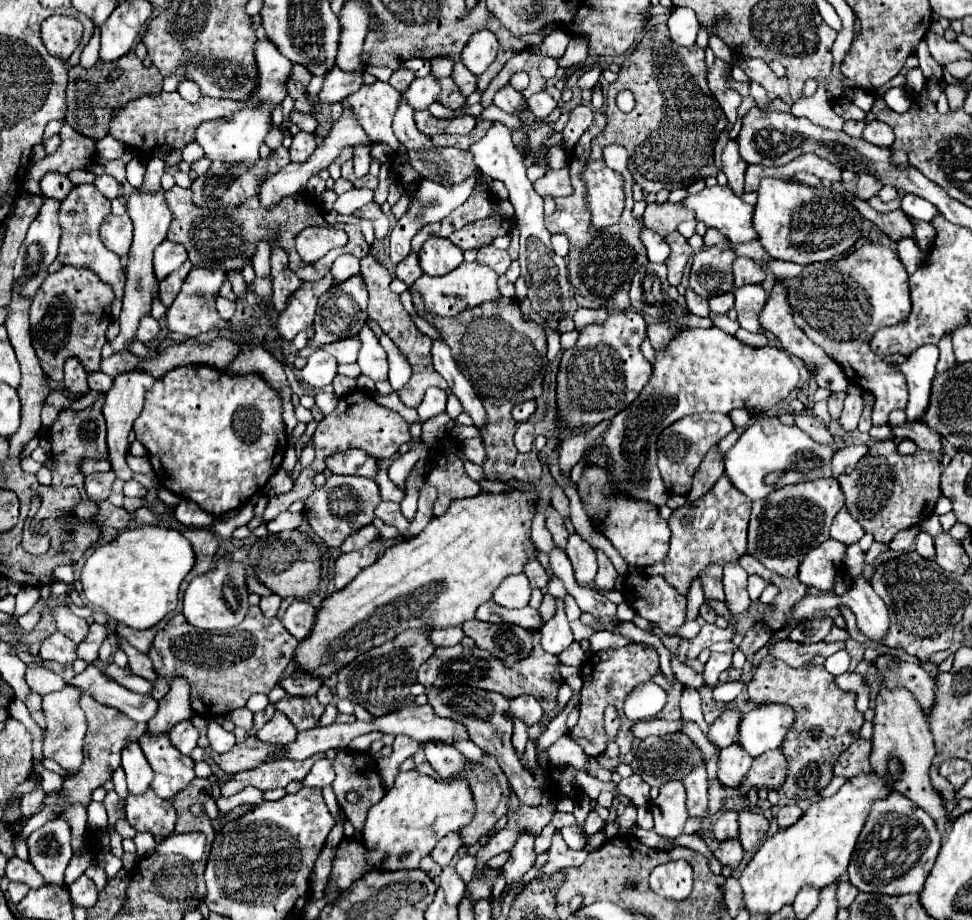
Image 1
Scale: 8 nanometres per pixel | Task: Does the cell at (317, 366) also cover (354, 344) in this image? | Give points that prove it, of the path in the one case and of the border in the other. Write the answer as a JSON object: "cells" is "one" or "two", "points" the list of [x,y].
{"cells":"two","points":[[322,348],[324,351],[327,351],[330,355],[333,355],[338,360],[339,364]]}

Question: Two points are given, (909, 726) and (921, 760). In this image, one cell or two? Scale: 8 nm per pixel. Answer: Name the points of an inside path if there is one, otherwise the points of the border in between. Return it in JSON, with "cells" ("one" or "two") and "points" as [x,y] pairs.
{"cells":"one","points":[[921,759]]}

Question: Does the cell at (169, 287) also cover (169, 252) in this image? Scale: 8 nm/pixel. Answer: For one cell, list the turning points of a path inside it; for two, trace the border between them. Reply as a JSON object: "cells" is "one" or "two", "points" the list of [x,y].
{"cells":"two","points":[[159,282],[169,277],[182,266],[182,263],[189,260]]}

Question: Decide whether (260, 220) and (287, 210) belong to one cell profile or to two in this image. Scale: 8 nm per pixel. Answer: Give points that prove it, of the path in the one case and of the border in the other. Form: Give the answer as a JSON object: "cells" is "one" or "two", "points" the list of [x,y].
{"cells":"one","points":[[273,217]]}

